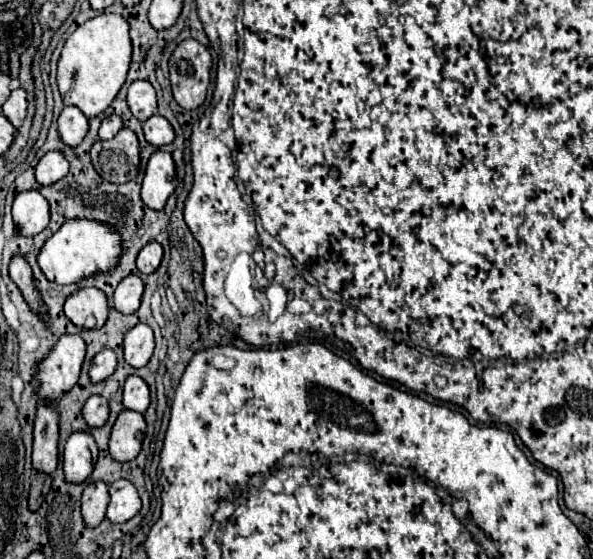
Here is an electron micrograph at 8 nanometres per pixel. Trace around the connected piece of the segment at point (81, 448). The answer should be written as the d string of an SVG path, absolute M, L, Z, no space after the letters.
M73 432L65 444L63 470L69 482L85 482L97 460L97 444L89 432Z

